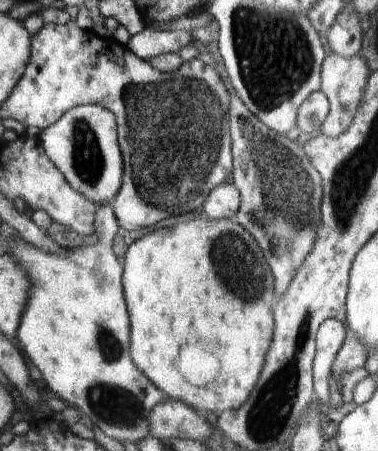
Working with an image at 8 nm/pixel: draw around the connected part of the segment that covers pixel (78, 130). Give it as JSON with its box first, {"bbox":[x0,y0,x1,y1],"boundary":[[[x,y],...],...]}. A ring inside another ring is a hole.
{"bbox":[38,103,124,209],"boundary":[[[93,103],[74,106],[38,137],[52,164],[82,198],[90,200],[97,209],[116,198],[122,186],[124,166],[118,144],[117,120],[110,110]]]}

